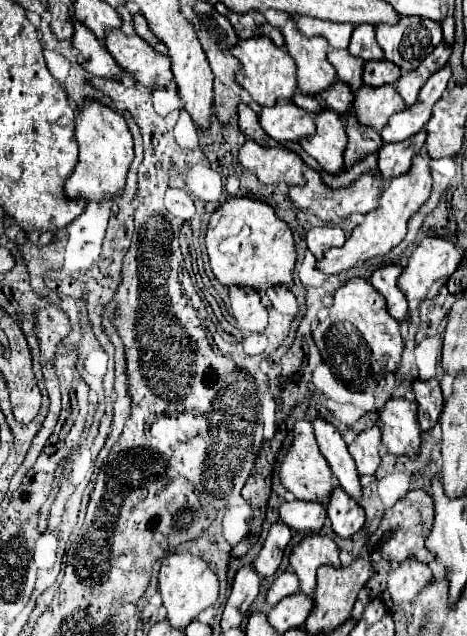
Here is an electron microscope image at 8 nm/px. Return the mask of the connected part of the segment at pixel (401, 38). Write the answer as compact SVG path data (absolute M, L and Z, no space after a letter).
M399 17L399 23L383 23L375 27L377 43L385 59L401 71L413 71L443 41L439 23L419 17Z

